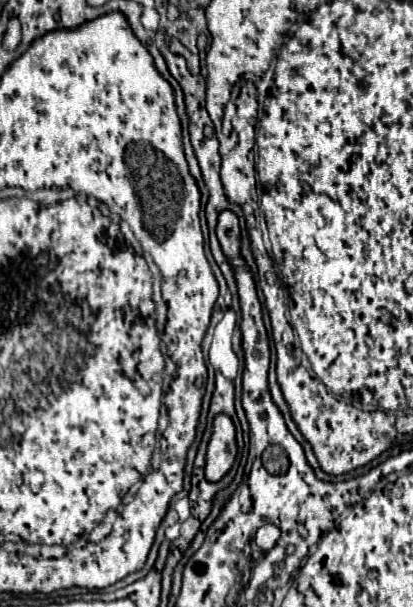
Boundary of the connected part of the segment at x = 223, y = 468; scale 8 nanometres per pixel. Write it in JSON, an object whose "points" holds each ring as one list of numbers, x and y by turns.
{"points":[[219,414,215,416,215,430,207,446,205,478,209,482,219,482,233,468,235,456,237,456,235,426,229,416]]}

